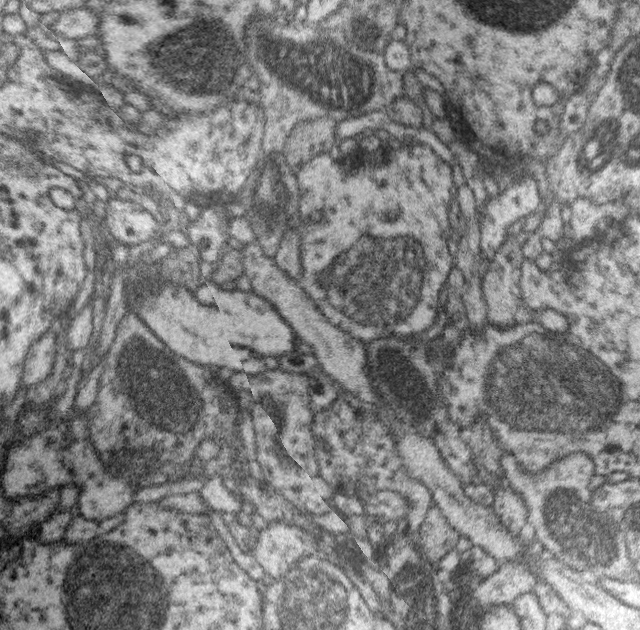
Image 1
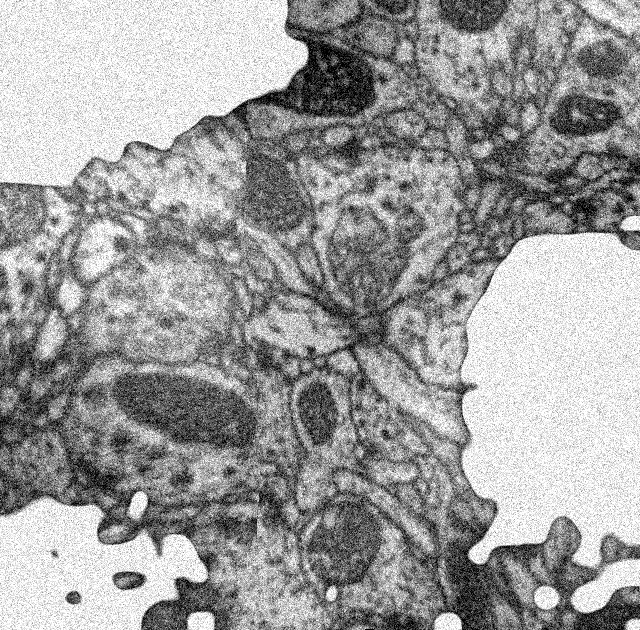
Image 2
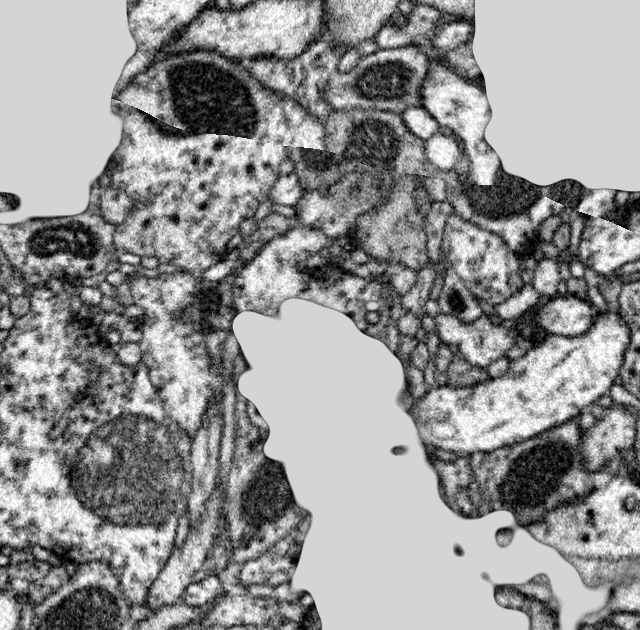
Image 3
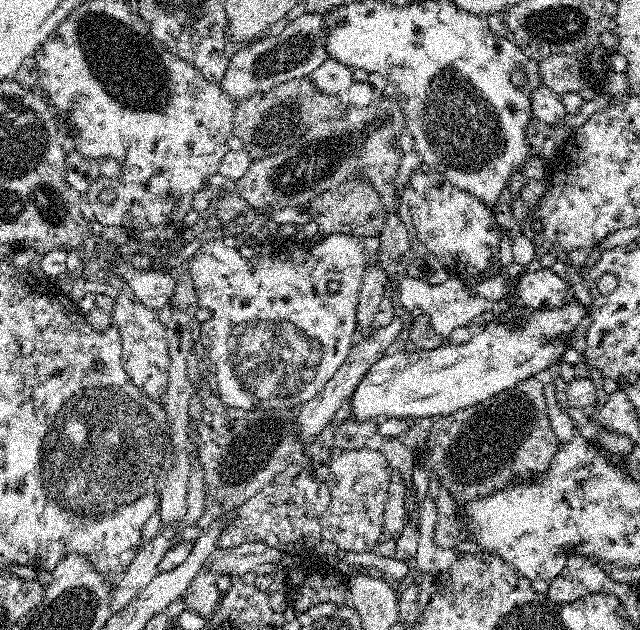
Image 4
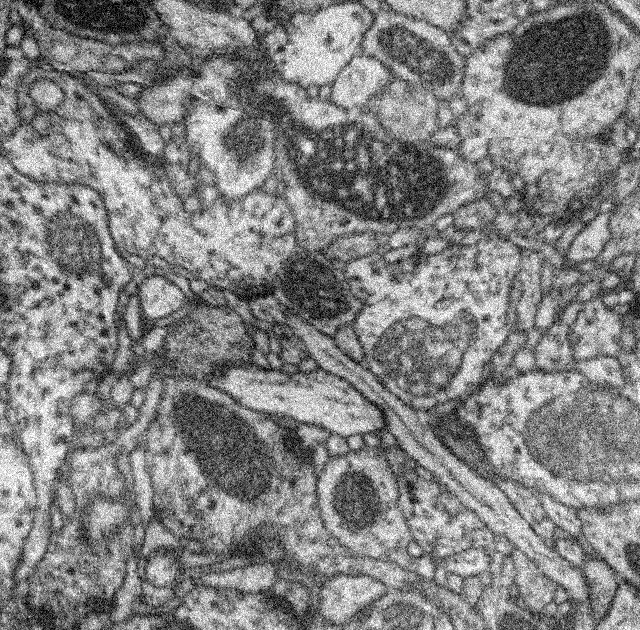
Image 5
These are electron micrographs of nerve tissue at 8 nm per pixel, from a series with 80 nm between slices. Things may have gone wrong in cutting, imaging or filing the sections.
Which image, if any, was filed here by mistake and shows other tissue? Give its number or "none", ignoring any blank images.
none

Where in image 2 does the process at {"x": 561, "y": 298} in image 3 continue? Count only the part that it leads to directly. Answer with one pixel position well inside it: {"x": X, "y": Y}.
{"x": 108, "y": 241}

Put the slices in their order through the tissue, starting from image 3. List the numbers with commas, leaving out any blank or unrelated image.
3, 4, 1, 5, 2

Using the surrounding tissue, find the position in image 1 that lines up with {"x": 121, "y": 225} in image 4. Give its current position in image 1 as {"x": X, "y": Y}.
{"x": 522, "y": 153}

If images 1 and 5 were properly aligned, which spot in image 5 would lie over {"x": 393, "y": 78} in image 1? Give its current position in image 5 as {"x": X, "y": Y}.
{"x": 464, "y": 178}

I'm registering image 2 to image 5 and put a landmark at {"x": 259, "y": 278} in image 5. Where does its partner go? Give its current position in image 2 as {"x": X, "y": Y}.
{"x": 221, "y": 209}

